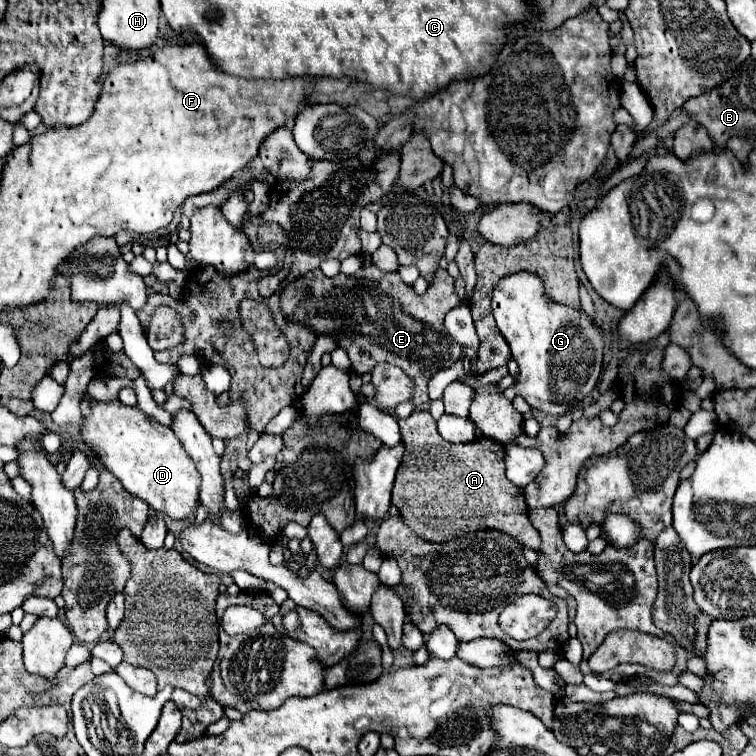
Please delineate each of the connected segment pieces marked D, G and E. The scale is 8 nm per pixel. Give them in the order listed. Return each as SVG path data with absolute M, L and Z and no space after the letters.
M92 399L90 413L84 417L80 433L84 443L100 457L122 487L146 501L152 511L164 513L176 521L186 521L194 515L198 507L200 473L170 427L160 425L138 407L122 405L118 399L110 403Z
M528 271L504 277L498 283L492 295L492 311L520 369L516 393L534 409L564 415L566 403L574 403L578 389L588 389L588 373L602 371L604 337L600 327L582 309L552 301L544 293L542 279Z
M316 269L288 283L280 303L286 317L308 323L318 335L334 335L338 343L346 347L356 373L370 373L382 361L392 361L404 369L416 383L416 393L412 397L414 405L428 401L428 381L432 375L452 367L464 355L464 347L452 341L452 337L448 339L444 327L446 313L462 303L456 295L454 279L446 269L438 269L436 283L432 283L430 291L424 295L418 295L406 285L398 273L378 271L378 277L366 279L364 275L346 277L342 273L326 277Z

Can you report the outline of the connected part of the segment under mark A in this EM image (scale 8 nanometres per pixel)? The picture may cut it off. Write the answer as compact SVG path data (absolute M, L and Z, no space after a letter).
M414 411L406 419L398 419L404 455L402 463L396 473L394 489L392 489L392 505L398 507L400 517L404 523L422 539L432 543L446 543L454 537L482 531L482 529L498 529L514 539L518 539L524 547L538 551L540 535L532 527L528 519L528 507L524 501L524 493L520 487L506 479L506 465L504 465L504 445L496 443L494 439L480 437L470 443L448 443L440 437L436 429L436 421L428 411Z

